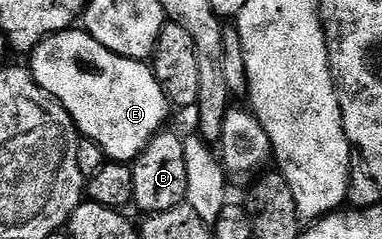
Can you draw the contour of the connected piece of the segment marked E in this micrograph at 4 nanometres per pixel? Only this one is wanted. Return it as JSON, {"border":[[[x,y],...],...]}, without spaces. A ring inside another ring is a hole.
{"border":[[[70,28],[58,34],[52,34],[50,38],[44,38],[31,51],[32,58],[33,78],[59,104],[63,104],[65,111],[73,117],[78,131],[86,139],[89,137],[88,141],[92,145],[100,146],[101,153],[106,159],[126,164],[132,163],[149,147],[153,137],[161,133],[166,125],[165,117],[168,116],[169,110],[171,111],[171,103],[166,98],[148,61],[135,62],[130,58],[123,58],[103,48],[99,40],[95,40],[79,28]]]}

